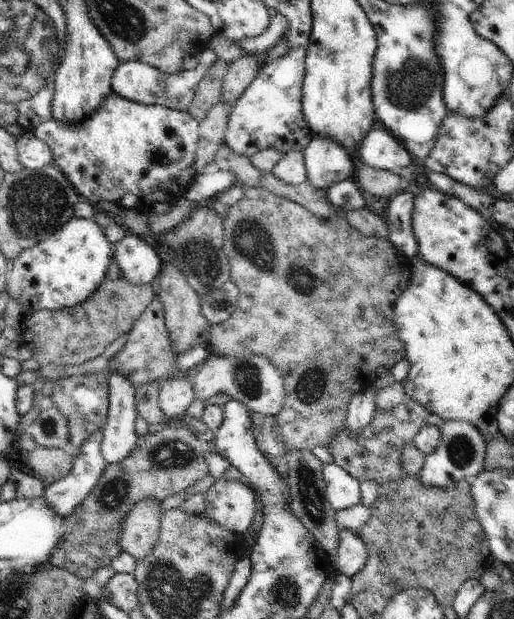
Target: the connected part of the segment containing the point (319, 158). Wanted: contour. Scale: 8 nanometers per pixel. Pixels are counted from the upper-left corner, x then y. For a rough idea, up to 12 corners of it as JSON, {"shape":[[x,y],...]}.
{"shape":[[324,136],[303,150],[307,181],[328,190],[356,161]]}

